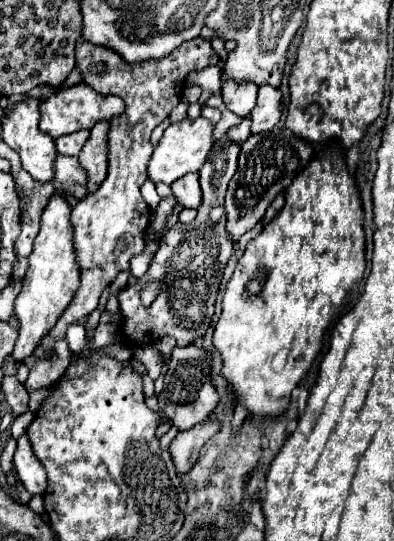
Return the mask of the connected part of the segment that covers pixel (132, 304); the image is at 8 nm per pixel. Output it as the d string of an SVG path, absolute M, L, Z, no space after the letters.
M218 140L208 154L206 164L202 166L200 186L202 186L202 204L198 216L190 224L176 222L160 240L160 250L156 252L148 272L140 282L160 282L160 292L150 306L144 306L140 294L144 286L132 284L118 292L122 326L128 336L148 336L150 340L160 340L162 336L172 336L176 346L196 344L204 338L214 316L214 304L222 274L228 258L234 254L236 244L228 240L226 216L224 216L224 196L230 178L236 172L240 146L228 140Z

